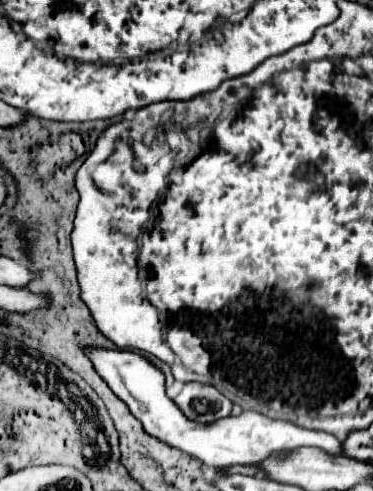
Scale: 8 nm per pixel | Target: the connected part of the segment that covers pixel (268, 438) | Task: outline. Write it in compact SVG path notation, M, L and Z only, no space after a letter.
M89 349L87 355L95 365L97 373L107 381L113 393L127 403L131 413L141 421L143 429L149 435L169 443L175 449L189 453L191 457L201 459L201 463L211 469L231 467L231 465L259 465L271 455L277 453L289 455L299 447L319 447L329 455L343 453L341 441L331 433L303 429L289 421L275 421L257 411L243 411L239 417L227 417L207 425L189 421L179 411L179 407L165 395L163 373L157 367L153 367L145 357L131 351L103 351L103 349Z

